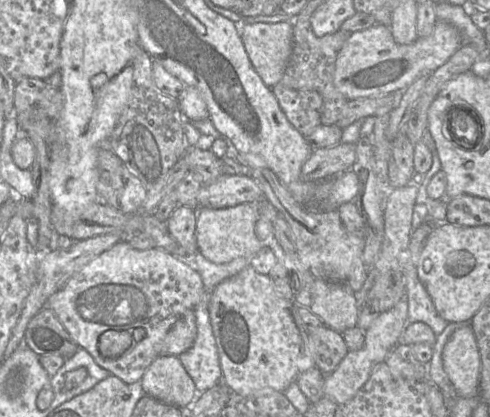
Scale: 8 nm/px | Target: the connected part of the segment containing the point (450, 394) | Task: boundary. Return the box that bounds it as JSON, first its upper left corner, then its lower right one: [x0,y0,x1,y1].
[428,323,460,400]

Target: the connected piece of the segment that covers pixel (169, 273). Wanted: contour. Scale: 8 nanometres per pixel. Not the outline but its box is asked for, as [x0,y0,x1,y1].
[46,241,202,384]

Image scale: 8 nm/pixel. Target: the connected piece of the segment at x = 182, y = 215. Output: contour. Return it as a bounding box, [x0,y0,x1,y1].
[165,205,198,257]

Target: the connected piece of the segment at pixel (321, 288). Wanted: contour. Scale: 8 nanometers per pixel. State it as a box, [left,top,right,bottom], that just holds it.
[309,279,358,334]

